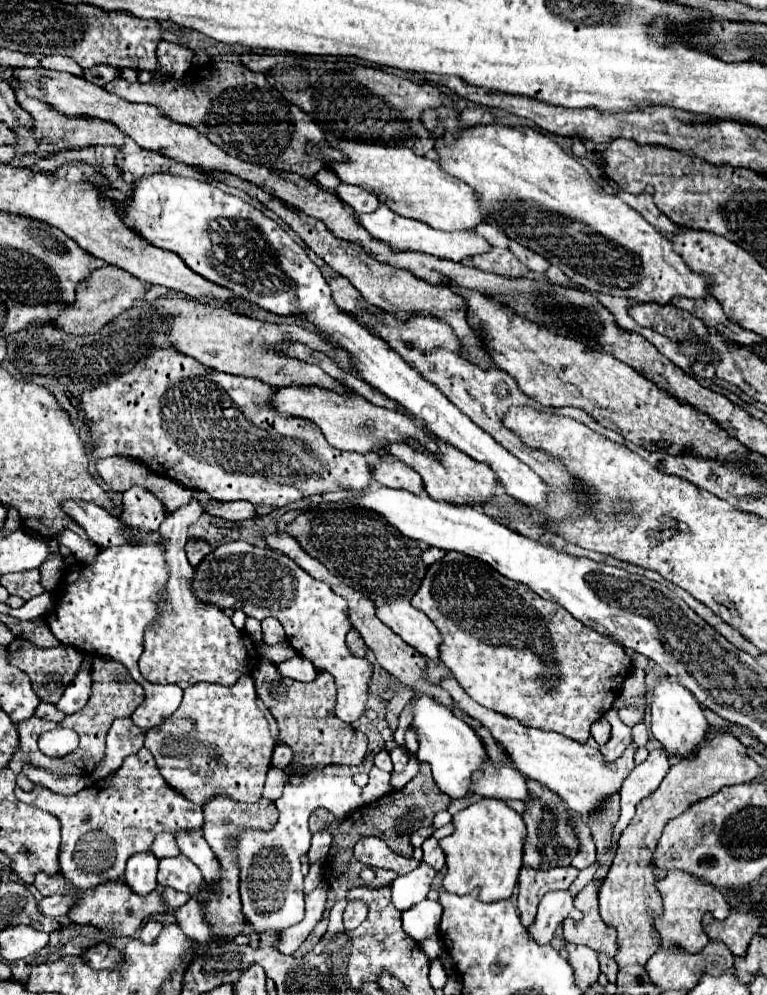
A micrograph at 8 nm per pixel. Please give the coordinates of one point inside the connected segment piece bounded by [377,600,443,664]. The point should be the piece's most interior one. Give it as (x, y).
(412, 625)

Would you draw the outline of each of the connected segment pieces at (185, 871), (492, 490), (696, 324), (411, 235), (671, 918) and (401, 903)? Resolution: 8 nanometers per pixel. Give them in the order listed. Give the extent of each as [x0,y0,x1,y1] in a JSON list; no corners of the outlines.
[[157,854,209,900],[387,428,501,506],[629,302,709,340],[359,206,491,262],[653,870,729,954],[391,862,437,910]]

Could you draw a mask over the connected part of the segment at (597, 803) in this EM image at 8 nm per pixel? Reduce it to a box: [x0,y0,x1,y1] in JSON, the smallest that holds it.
[441,678,647,816]

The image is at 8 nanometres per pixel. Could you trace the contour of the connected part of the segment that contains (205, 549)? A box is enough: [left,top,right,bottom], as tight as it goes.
[187,538,211,568]

